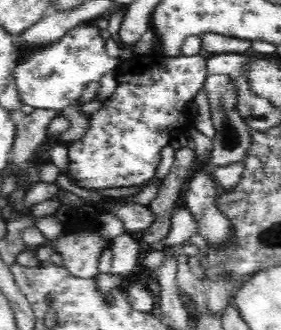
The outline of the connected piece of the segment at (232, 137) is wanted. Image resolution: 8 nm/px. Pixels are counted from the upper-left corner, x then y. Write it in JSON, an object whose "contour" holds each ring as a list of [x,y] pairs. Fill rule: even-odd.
{"contour":[[[208,74],[203,85],[209,99],[209,105],[211,105],[210,114],[215,128],[215,136],[211,139],[210,162],[211,165],[217,165],[217,167],[225,167],[225,165],[231,165],[231,163],[245,159],[252,141],[252,131],[246,127],[246,123],[234,109],[234,88],[231,87],[230,79],[231,75],[229,74]]]}

